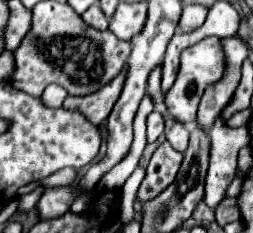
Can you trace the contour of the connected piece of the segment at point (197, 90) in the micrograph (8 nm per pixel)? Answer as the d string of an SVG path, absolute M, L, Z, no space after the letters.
M204 38L200 44L194 44L192 48L184 50L182 58L180 58L178 78L176 78L174 86L168 90L168 94L164 96L166 114L182 124L194 124L196 122L196 108L200 104L204 88L208 84L214 84L216 80L220 80L222 72L224 72L224 54L222 54L218 38Z

